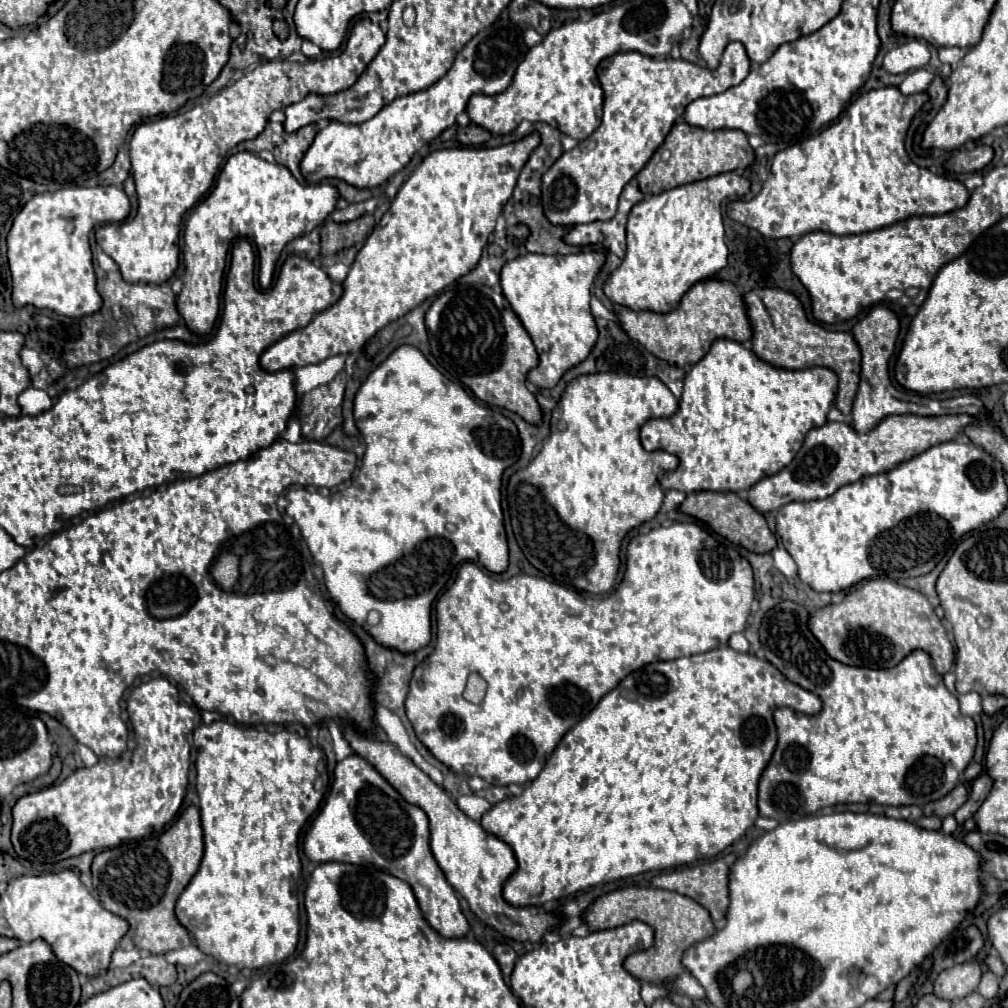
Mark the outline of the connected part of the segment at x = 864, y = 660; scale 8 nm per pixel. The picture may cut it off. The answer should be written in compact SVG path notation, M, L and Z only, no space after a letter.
M875 577L863 581L859 587L851 589L841 603L831 603L813 611L807 625L831 659L853 667L889 669L915 649L923 649L931 655L939 675L951 671L955 661L955 649L927 597L891 579Z

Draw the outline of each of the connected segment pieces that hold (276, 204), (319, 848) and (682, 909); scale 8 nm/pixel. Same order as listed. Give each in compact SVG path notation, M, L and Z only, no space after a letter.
M251 151L235 153L227 159L225 167L221 169L221 175L217 179L215 189L193 209L183 229L183 259L185 259L185 277L183 277L183 291L177 297L177 309L181 317L185 319L187 327L199 335L205 335L211 331L217 315L219 315L219 301L217 295L221 293L221 275L223 275L223 259L225 259L225 247L235 237L247 237L252 239L259 249L259 273L258 280L261 289L269 289L273 284L273 277L277 259L283 251L283 247L307 233L311 233L315 227L319 227L331 211L335 211L339 199L339 191L331 183L321 185L301 185L293 173L279 163L267 163L259 155Z
M349 755L347 759L339 761L335 765L335 781L331 785L329 797L319 811L319 815L313 819L311 827L307 829L303 837L303 853L317 863L325 861L339 861L339 863L371 863L399 879L411 885L417 903L423 911L423 917L427 923L441 933L443 937L465 937L469 931L469 923L461 913L459 899L453 891L453 887L447 883L443 871L439 869L431 847L429 847L429 819L423 809L407 803L389 783L387 779L381 777L379 771L375 771L363 757L359 755Z
M635 885L597 897L587 907L583 919L587 919L589 931L613 929L613 927L625 925L633 919L639 919L639 921L651 925L655 931L653 947L629 955L623 965L639 981L649 981L653 985L665 985L671 977L685 971L685 967L681 965L683 951L687 947L695 945L697 941L703 941L715 933L715 927L713 927L713 921L711 921L707 909L701 907L699 903L695 903L693 899L679 895L675 891L653 889L653 887L635 887Z

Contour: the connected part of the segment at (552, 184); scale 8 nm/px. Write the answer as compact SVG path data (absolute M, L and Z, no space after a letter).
M729 43L719 67L715 71L709 71L705 67L699 67L695 63L689 63L685 59L665 59L665 57L649 57L641 55L637 51L629 53L617 53L613 57L607 57L597 67L597 77L601 83L601 89L605 93L603 101L603 121L595 129L593 135L589 135L585 141L581 141L575 149L565 151L551 169L543 175L543 209L545 215L553 225L577 225L577 223L591 223L591 221L607 221L617 211L617 201L621 189L637 175L637 171L643 169L643 165L651 159L655 149L665 141L667 133L671 131L675 119L683 115L685 107L705 95L717 95L727 91L733 85L739 85L747 73L749 73L749 57L741 43Z

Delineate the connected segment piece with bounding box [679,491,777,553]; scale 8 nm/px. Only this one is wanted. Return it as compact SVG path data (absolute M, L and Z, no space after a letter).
M715 491L689 493L685 497L685 501L679 505L679 511L703 521L721 537L725 537L731 543L741 545L753 553L767 553L773 547L777 547L777 537L769 531L765 517L759 511L755 511L747 501L743 501L737 493L715 493Z

